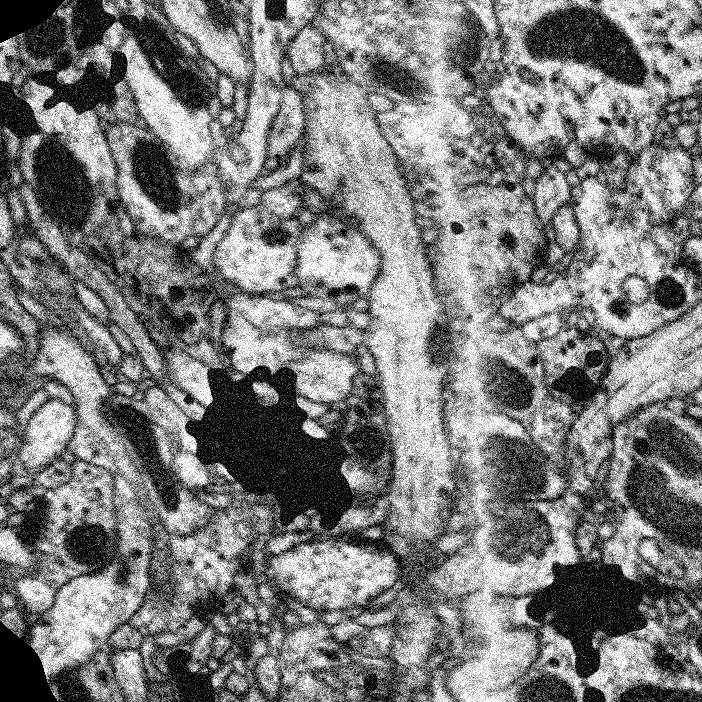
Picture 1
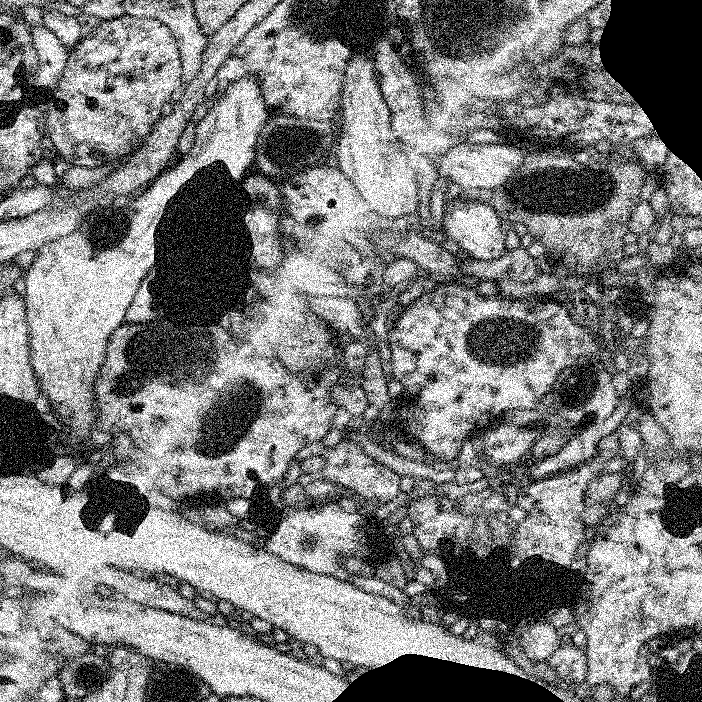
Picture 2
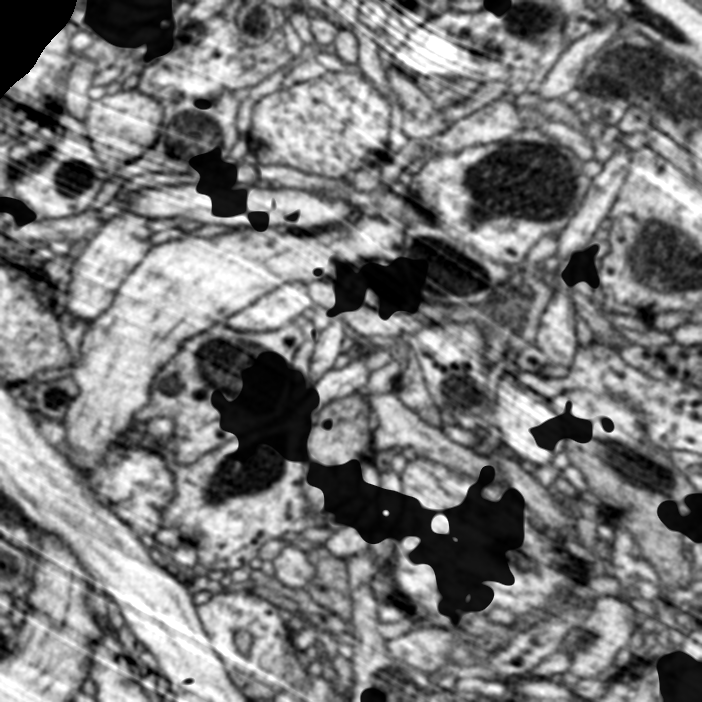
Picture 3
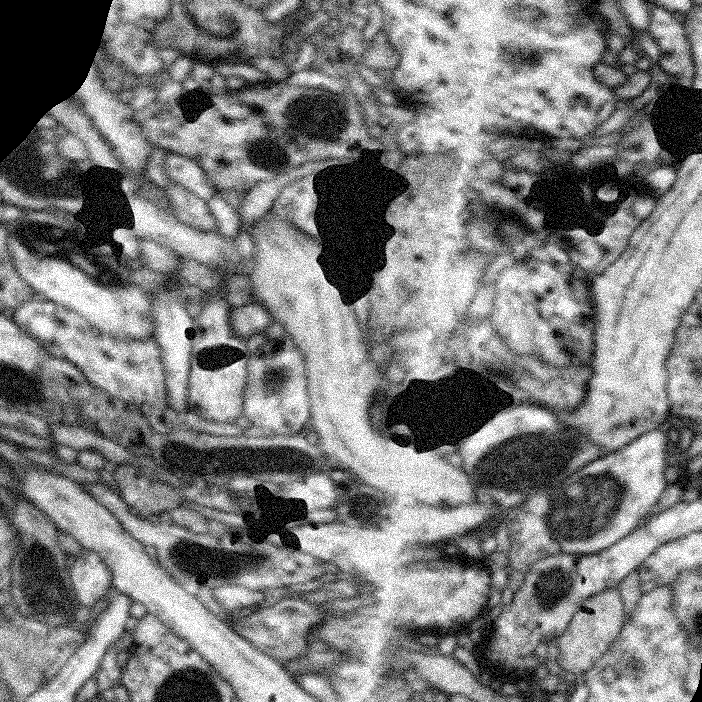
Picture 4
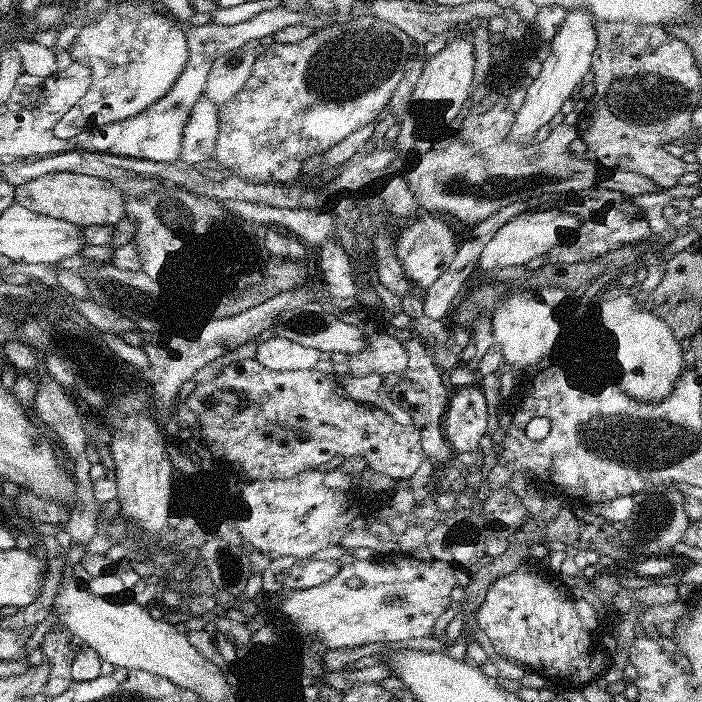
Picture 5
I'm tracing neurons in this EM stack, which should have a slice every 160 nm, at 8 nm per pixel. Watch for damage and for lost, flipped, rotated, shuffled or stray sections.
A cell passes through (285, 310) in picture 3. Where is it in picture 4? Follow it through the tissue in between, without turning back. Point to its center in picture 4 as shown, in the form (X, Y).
(519, 455)

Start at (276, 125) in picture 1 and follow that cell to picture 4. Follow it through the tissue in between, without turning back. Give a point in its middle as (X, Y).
(190, 209)

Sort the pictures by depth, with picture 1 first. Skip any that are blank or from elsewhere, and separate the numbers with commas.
1, 4, 3, 2, 5

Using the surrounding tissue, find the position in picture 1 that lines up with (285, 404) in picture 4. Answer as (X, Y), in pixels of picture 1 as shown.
(338, 289)

